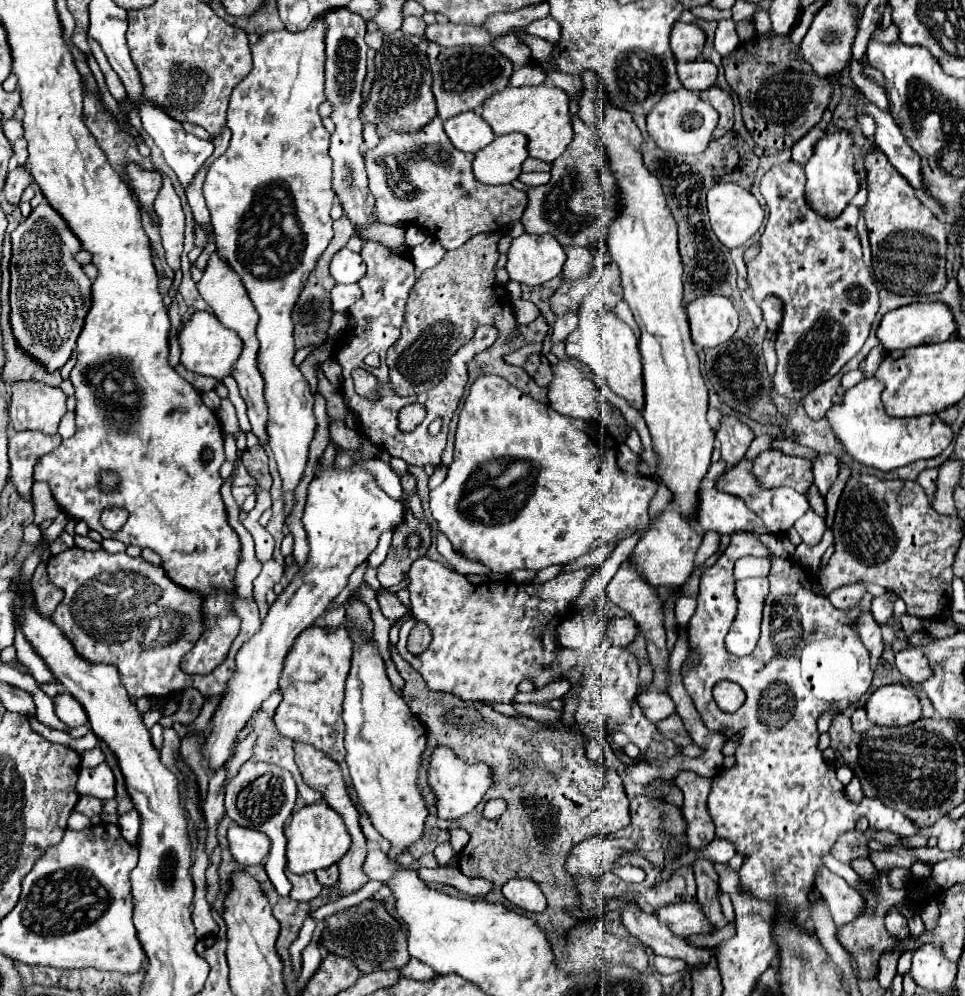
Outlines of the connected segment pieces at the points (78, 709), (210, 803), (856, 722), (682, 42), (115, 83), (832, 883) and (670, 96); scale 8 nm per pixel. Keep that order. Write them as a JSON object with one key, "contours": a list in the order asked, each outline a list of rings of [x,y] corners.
{"contours":[[[[66,691],[64,693],[58,693],[52,701],[54,701],[54,713],[56,713],[56,717],[62,723],[66,723],[70,729],[88,723],[88,717],[86,717],[84,707],[72,695],[68,695]]],[[[228,761],[216,771],[216,775],[212,775],[210,785],[208,785],[208,795],[204,801],[204,815],[208,821],[208,841],[206,841],[206,853],[210,855],[212,849],[218,845],[216,843],[216,825],[220,823],[220,819],[224,817],[224,783],[226,783],[226,775],[228,775]]],[[[864,703],[852,713],[852,729],[856,729],[856,733],[862,733],[862,731],[868,731],[874,723],[872,721],[868,721],[868,717],[866,717],[866,707],[864,707]]],[[[676,21],[670,35],[670,47],[678,61],[694,61],[702,55],[706,33],[698,25]]],[[[88,36],[88,43],[91,47],[93,56],[104,74],[105,82],[110,93],[117,102],[122,102],[126,98],[126,91],[118,75],[112,69],[98,42]]],[[[820,867],[816,871],[816,889],[826,899],[834,923],[840,927],[844,923],[850,923],[854,917],[858,917],[864,911],[864,901],[860,893],[850,887],[842,877],[830,873],[826,867]]],[[[682,87],[678,91],[666,93],[658,101],[658,105],[648,113],[646,125],[648,125],[648,135],[656,141],[660,149],[678,155],[700,155],[712,139],[712,131],[718,125],[718,113],[710,103],[702,101],[698,93]]]]}

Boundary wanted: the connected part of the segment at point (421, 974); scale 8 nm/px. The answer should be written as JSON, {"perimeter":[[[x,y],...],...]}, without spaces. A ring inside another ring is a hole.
{"perimeter":[[[414,957],[400,969],[400,973],[404,977],[412,977],[412,979],[426,979],[426,977],[436,975],[436,973],[432,973],[432,969],[428,969],[428,965],[424,965],[422,961],[418,961]]]}

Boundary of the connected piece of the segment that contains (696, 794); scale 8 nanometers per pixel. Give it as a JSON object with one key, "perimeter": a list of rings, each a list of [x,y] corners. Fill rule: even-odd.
{"perimeter":[[[684,771],[674,781],[682,793],[684,793],[684,805],[682,805],[682,817],[686,821],[686,837],[688,837],[688,849],[698,851],[706,847],[714,839],[714,825],[708,817],[706,799],[710,793],[710,779],[704,779],[696,773]]]}

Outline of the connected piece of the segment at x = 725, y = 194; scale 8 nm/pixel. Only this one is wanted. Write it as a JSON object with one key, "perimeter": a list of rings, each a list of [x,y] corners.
{"perimeter":[[[736,183],[714,185],[707,193],[706,208],[708,215],[710,215],[712,231],[716,233],[720,243],[726,245],[728,249],[740,247],[742,243],[746,243],[760,229],[762,219],[764,219],[764,211],[762,211],[760,203],[756,201],[756,197]]]}

